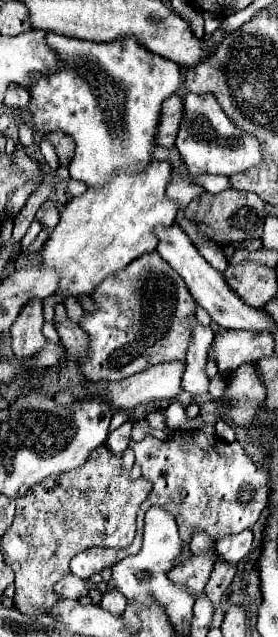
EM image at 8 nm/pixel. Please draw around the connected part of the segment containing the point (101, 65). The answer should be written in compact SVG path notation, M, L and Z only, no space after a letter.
M47 32L45 42L57 54L57 60L63 66L57 70L57 74L35 74L31 78L29 112L39 132L59 130L75 140L75 156L69 164L71 178L85 182L89 188L101 188L119 172L145 170L151 164L153 148L157 146L155 134L161 116L161 104L181 86L179 64L149 52L131 36L115 42L87 42L61 36L57 32Z

